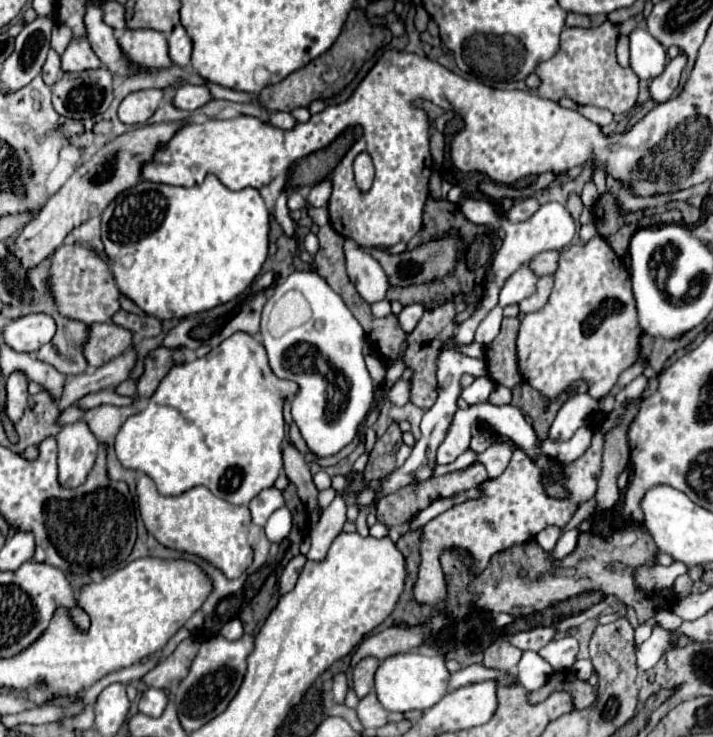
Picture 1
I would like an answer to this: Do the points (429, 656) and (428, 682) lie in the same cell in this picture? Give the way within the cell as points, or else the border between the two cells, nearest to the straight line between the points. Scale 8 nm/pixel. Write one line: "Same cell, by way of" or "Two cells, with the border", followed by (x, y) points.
Same cell, by way of (431, 669)

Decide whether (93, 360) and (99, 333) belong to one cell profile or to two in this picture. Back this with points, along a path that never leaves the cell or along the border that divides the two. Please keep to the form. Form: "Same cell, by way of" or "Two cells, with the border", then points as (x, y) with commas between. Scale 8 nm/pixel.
Same cell, by way of (91, 347)

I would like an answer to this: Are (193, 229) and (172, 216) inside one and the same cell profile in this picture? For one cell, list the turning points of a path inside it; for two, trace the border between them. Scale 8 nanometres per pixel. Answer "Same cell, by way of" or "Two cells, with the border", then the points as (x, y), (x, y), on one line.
Same cell, by way of (185, 229)

